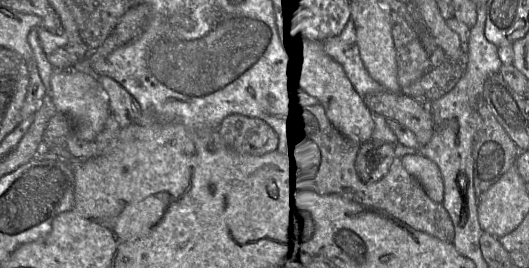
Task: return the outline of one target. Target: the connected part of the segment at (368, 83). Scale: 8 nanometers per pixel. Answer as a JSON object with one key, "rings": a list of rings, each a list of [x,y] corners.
{"rings":[[[350,21],[348,23],[341,35],[328,39],[320,44],[322,44],[323,50],[329,56],[331,56],[335,61],[342,65],[355,90],[361,97],[364,98],[368,94],[385,91],[385,88],[370,76],[364,65],[358,45],[357,29],[354,21]]]}

